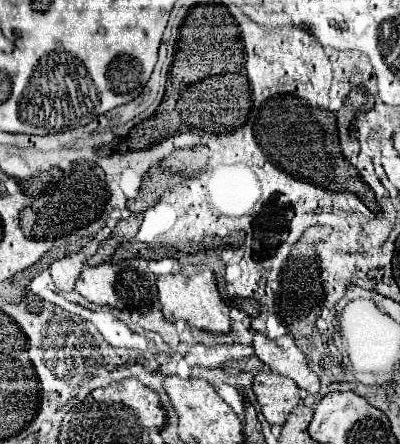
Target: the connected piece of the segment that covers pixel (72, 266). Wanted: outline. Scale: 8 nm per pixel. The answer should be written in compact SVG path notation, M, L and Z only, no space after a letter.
M81 251L77 255L67 255L59 261L55 261L49 271L51 271L51 277L55 281L55 285L61 289L61 291L73 291L75 287L75 281L79 279L79 275L83 273L85 269L85 261L87 261L87 253Z

